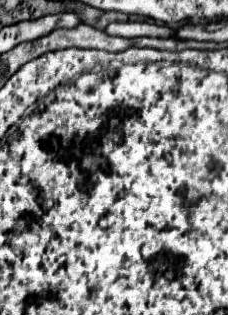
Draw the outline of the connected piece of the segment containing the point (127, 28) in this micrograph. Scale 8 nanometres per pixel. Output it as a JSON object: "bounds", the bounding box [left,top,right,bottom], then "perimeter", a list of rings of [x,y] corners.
{"bounds":[105,22,174,39],"perimeter":[[[114,22],[110,23],[105,32],[112,36],[120,36],[128,39],[137,37],[161,37],[169,38],[174,34],[174,30],[163,25],[149,22]]]}

